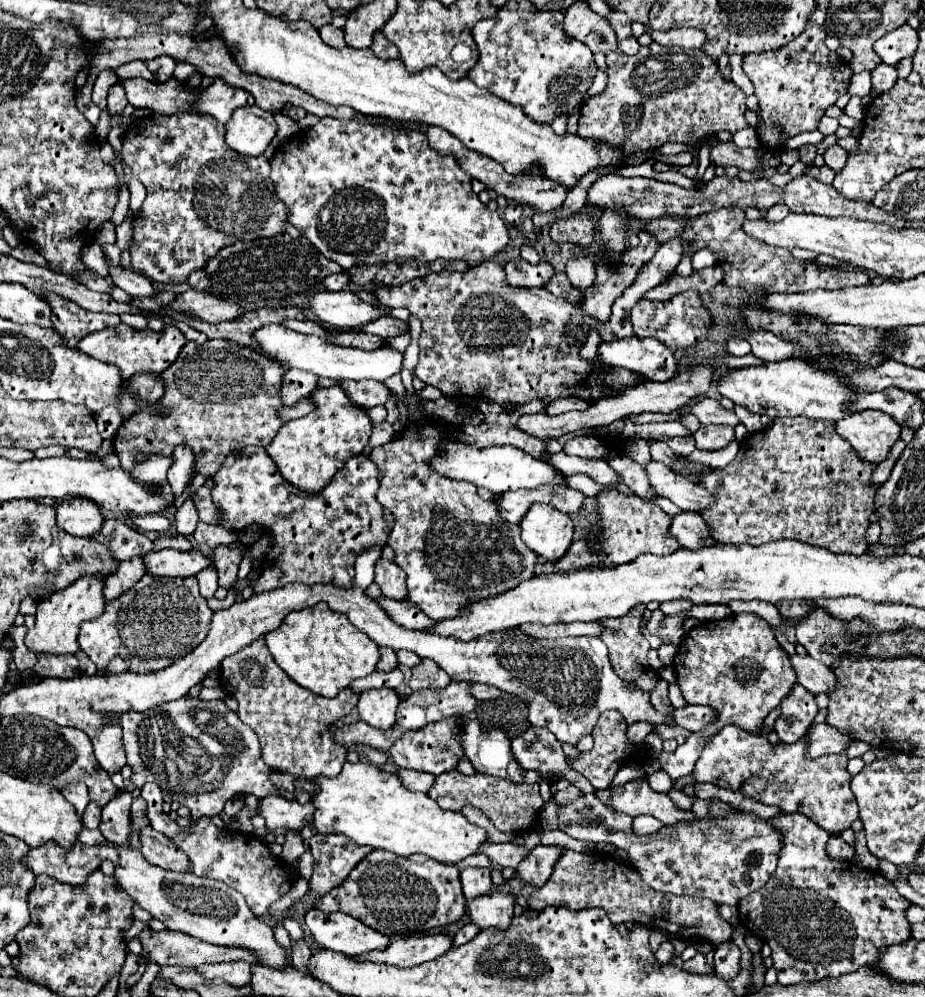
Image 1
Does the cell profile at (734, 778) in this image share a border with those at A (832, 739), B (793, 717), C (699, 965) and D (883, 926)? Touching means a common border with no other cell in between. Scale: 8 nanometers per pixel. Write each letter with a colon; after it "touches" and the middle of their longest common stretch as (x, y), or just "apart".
A: touches (819, 755)
B: touches (795, 741)
C: apart
D: touches (809, 818)

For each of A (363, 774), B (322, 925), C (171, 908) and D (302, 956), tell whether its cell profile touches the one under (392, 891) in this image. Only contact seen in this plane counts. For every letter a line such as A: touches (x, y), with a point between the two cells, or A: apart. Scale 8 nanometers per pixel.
A: touches (413, 854)
B: touches (357, 920)
C: apart
D: apart

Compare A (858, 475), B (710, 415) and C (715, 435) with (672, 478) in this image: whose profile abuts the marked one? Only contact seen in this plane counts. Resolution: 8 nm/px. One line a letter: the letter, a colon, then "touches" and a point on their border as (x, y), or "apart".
A: touches (709, 492)
B: apart
C: apart

